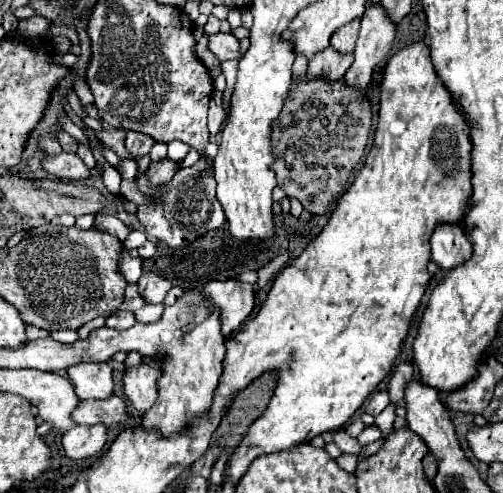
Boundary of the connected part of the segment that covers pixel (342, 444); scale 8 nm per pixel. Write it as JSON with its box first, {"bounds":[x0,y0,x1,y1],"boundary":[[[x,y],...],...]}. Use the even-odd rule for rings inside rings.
{"bounds":[333,431,363,455],"boundary":[[[337,431],[333,435],[333,443],[343,451],[343,453],[351,453],[351,455],[361,455],[363,453],[363,445],[359,445],[359,441],[355,437],[351,437],[347,431]]]}

